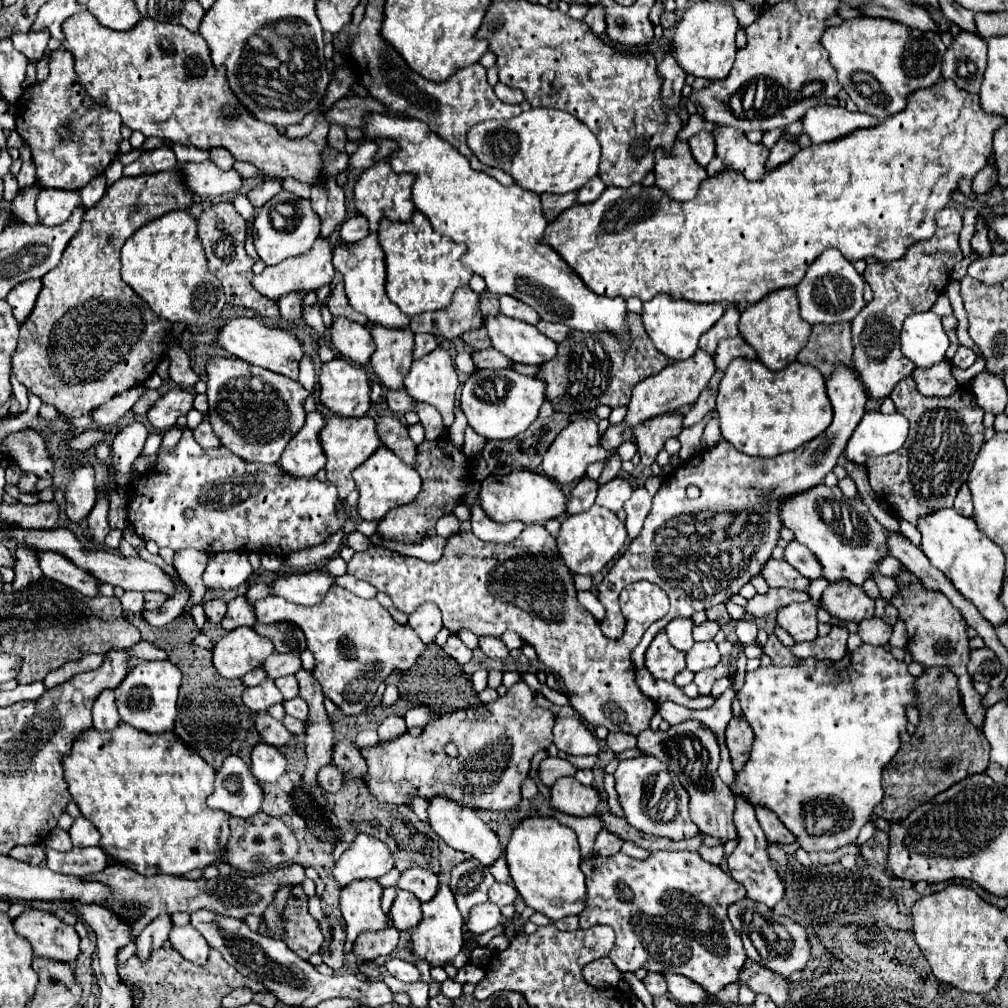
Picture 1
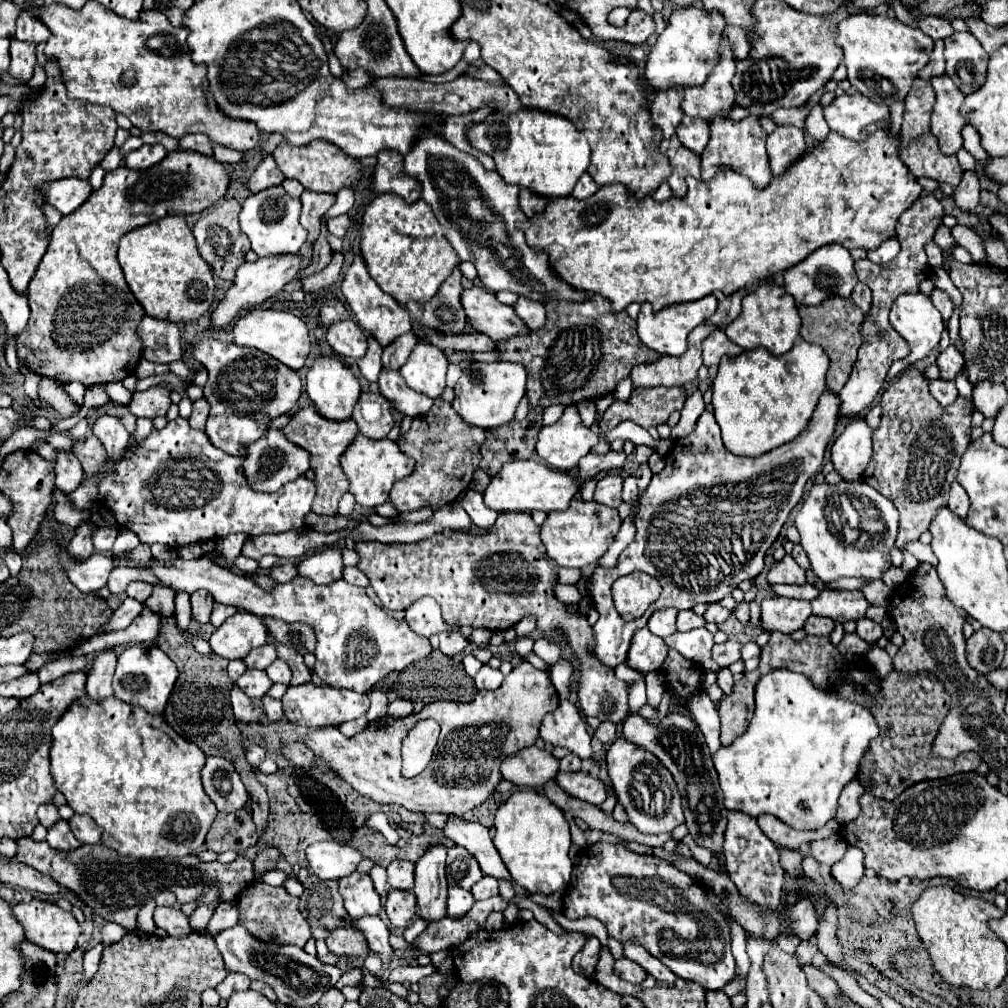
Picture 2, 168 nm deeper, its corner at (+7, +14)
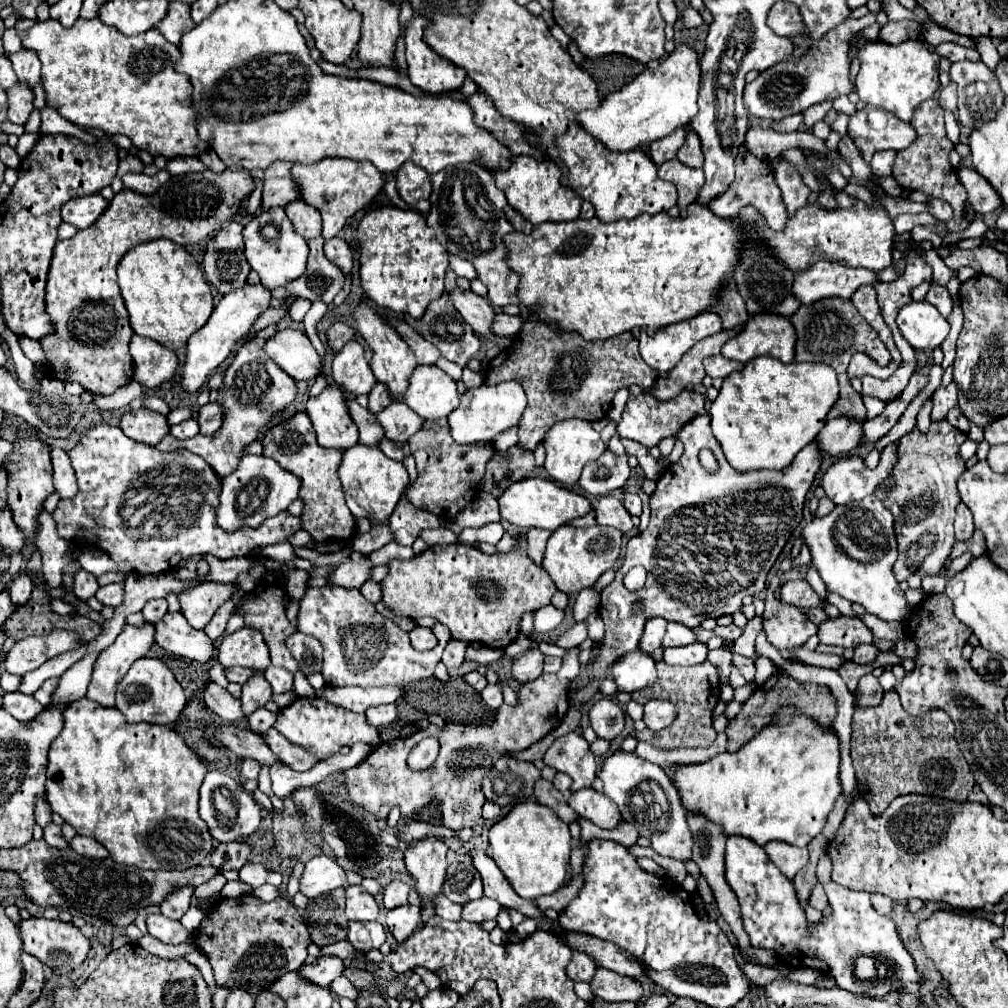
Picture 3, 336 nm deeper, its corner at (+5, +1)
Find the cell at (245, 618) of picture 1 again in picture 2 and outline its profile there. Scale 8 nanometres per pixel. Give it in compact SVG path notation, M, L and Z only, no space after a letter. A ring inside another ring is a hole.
M215 604L213 606L213 614L211 614L211 624L215 626L215 628L219 628L229 616L233 616L237 612L237 608L233 608L233 606L227 606L227 604Z

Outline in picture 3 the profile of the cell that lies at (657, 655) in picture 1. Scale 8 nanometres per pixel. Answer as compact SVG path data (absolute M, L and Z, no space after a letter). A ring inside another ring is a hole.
M631 651L631 655L623 655L613 663L611 675L619 687L619 691L639 691L651 687L657 679L657 663L645 651Z

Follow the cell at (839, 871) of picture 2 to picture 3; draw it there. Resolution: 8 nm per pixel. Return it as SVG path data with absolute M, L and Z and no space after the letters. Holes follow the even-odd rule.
M741 835L727 837L725 877L739 897L743 927L749 933L753 947L773 949L795 969L819 969L825 975L835 977L837 987L871 997L883 997L887 991L901 989L901 979L919 979L915 963L903 947L893 921L873 909L869 893L851 891L831 881L827 885L827 897L829 905L833 907L833 917L821 919L815 927L807 927L805 911L799 907L793 883L781 875L771 859L767 859L763 847ZM855 955L883 955L883 959L891 959L891 963L895 963L895 983L859 983L859 979L855 979Z

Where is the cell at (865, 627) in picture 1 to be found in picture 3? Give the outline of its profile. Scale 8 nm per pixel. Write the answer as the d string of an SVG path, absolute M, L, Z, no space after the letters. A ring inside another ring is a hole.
M861 643L861 647L855 647L855 655L853 655L853 661L855 663L861 663L861 665L869 665L877 659L879 655L879 647L875 647L873 643Z

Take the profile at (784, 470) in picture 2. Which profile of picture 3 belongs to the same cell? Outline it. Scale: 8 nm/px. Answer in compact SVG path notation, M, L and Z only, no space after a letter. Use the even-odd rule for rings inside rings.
M697 415L695 419L691 419L691 423L687 423L677 433L677 437L683 441L685 453L681 455L681 459L677 463L673 463L669 469L665 469L657 481L657 489L651 495L651 503L649 503L651 505L649 527L643 533L631 537L631 541L627 543L627 555L625 555L623 565L617 569L615 579L601 593L599 615L605 623L605 635L601 641L595 643L595 649L599 655L591 663L595 679L589 683L589 687L599 687L605 681L607 671L611 669L611 663L615 663L617 659L621 659L623 655L627 655L639 647L639 639L643 637L643 627L645 627L647 619L663 617L667 621L677 621L687 627L699 627L701 621L705 621L709 617L717 619L721 615L733 615L735 611L739 611L741 599L745 595L761 593L765 589L767 573L771 571L781 549L785 547L787 539L791 537L791 531L801 521L805 495L811 489L815 475L821 467L821 459L823 459L823 453L819 451L817 441L813 441L811 445L803 447L803 451L799 451L799 455L783 471L739 473L727 463L727 459L719 447L719 441L713 437L711 427L709 427L709 415ZM703 447L707 447L715 453L715 457L721 465L717 473L709 475L699 465L697 453ZM721 523L723 523L723 531L715 533L715 525L721 525ZM635 565L643 565L647 569L647 583L639 591L629 591L623 585L623 575ZM637 599L643 599L643 615L631 613L633 601L637 601Z

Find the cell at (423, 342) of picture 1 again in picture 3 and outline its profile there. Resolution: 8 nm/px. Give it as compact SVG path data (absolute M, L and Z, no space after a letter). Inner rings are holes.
M377 383L373 389L371 389L371 393L369 393L369 409L371 409L371 413L379 413L381 409L385 409L387 405L391 405L393 403L393 399L391 399L391 393L383 387L383 383Z

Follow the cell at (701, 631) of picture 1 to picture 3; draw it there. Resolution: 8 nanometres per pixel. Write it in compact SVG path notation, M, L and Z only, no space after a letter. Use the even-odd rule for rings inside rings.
M669 623L663 639L663 647L683 647L695 643L695 631L691 627L683 627L681 623Z

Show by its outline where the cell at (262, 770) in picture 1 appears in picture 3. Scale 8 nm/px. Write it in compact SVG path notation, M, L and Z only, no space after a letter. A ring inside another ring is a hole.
M243 759L241 773L243 773L245 779L257 779L259 777L259 769L261 769L261 765L255 759Z

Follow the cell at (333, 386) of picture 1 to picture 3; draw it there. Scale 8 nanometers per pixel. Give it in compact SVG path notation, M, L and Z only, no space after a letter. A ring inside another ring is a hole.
M327 385L317 397L309 397L307 415L313 421L321 447L349 449L357 443L357 425L349 415L341 387Z

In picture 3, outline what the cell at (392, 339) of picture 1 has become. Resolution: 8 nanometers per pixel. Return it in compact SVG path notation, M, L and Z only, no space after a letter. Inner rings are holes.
M391 403L379 411L377 421L383 425L385 437L395 443L405 443L423 425L423 419L419 419L419 415L415 415L415 411L411 411L405 403Z

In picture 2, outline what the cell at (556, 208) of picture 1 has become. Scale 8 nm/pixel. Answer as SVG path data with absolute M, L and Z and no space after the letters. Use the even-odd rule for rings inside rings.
M519 190L519 208L527 218L533 218L545 206L547 206L547 202L541 202L541 198L533 198L533 194L529 194L529 190Z

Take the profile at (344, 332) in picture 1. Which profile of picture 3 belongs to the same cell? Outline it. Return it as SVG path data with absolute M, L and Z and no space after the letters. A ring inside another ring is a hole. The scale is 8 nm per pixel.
M357 341L345 343L345 347L333 359L333 379L339 387L353 395L369 393L377 383L369 363L365 361L363 345Z

